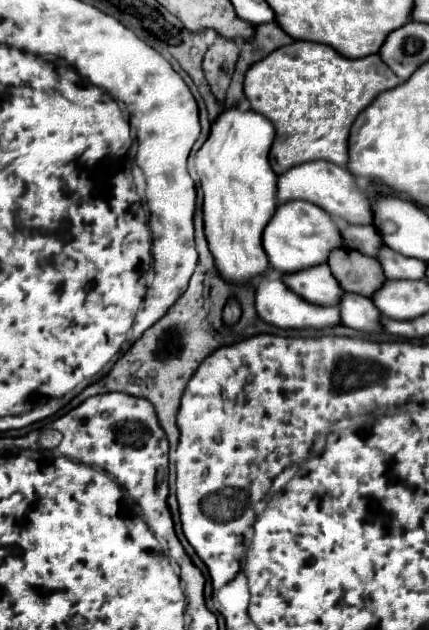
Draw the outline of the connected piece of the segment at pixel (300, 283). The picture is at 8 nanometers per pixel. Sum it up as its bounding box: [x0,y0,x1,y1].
[282,262,342,304]

